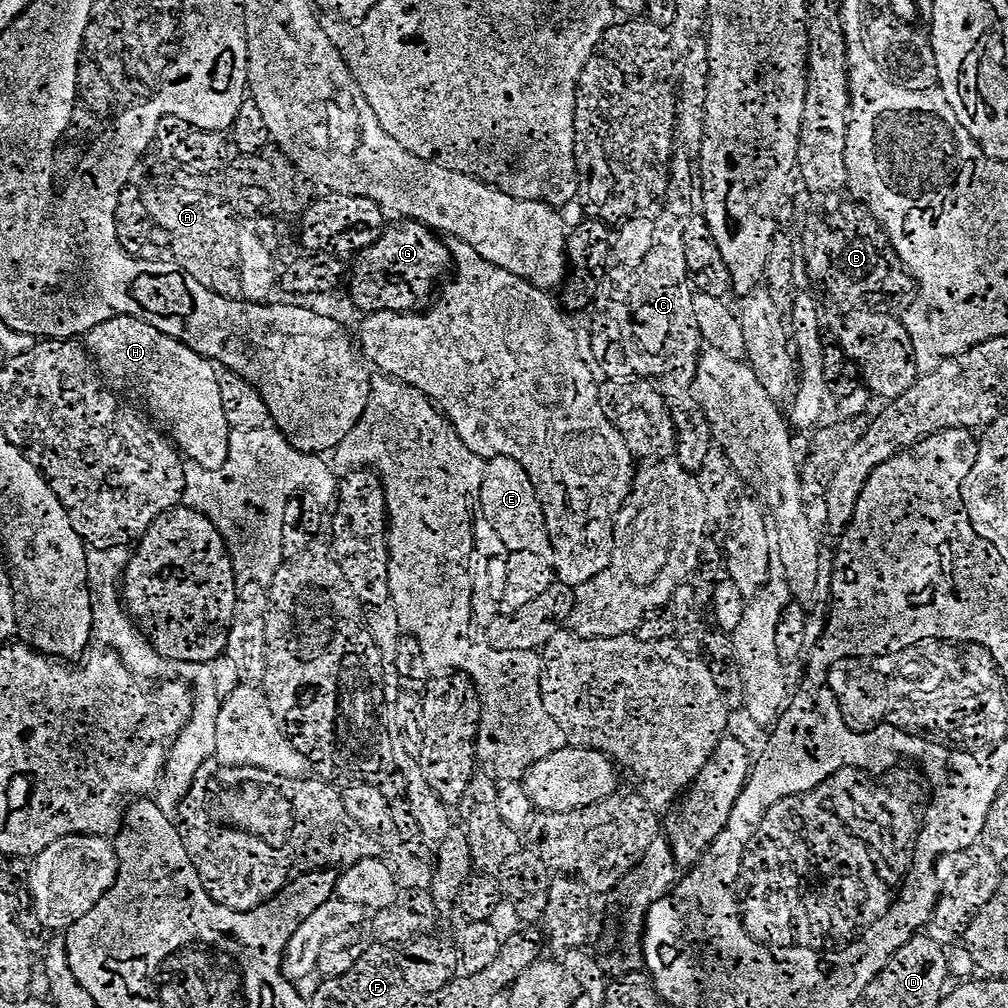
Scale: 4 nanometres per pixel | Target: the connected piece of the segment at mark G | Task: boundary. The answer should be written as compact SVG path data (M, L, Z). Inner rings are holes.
M403 218L392 223L385 227L382 238L378 238L374 246L355 253L351 257L352 264L350 260L350 295L354 306L364 314L415 312L423 309L433 299L438 285L453 267L447 243L431 228L419 224L417 220ZM444 275L446 276L443 278Z

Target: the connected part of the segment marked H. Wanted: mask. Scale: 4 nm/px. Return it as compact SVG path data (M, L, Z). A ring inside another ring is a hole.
M115 316L94 326L86 337L86 347L89 355L96 352L117 383L141 392L152 406L152 413L166 422L163 430L173 445L189 461L192 459L195 467L218 470L224 465L230 427L222 410L215 363L138 316Z

